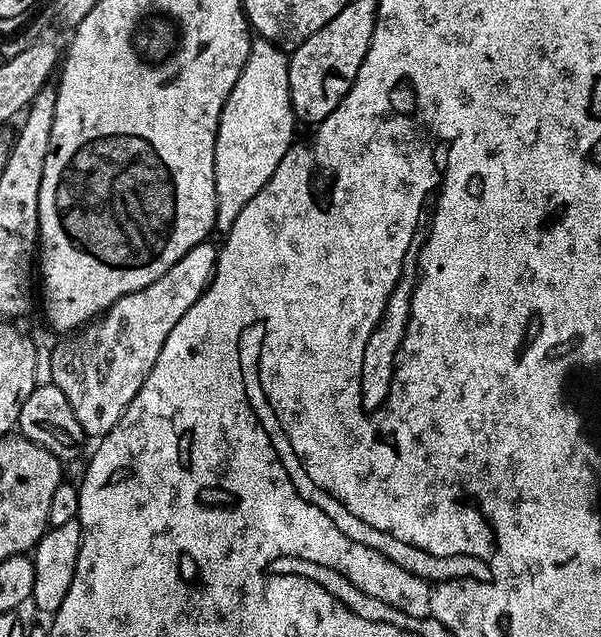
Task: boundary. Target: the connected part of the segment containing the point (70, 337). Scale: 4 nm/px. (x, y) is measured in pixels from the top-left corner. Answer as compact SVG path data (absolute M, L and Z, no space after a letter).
M206 241L195 245L159 281L151 281L143 289L135 293L127 293L127 297L119 297L96 321L80 328L76 333L69 333L65 339L49 355L49 375L48 378L59 389L63 389L63 397L71 404L71 409L75 412L75 418L79 425L83 425L86 436L100 437L110 431L123 417L127 405L143 389L143 381L147 381L147 373L155 369L155 361L159 361L159 349L163 349L163 341L167 341L167 333L179 325L179 317L199 301L199 297L209 286L209 281L217 270L217 256L219 254L216 246L212 247L212 242Z

